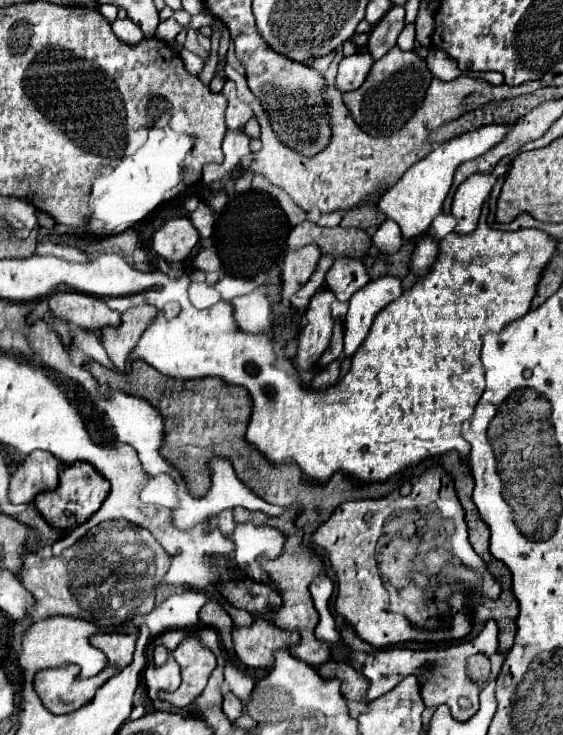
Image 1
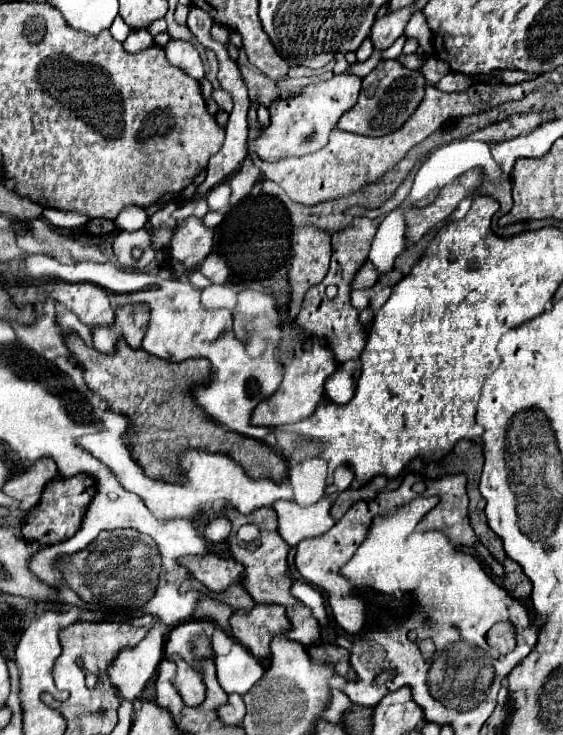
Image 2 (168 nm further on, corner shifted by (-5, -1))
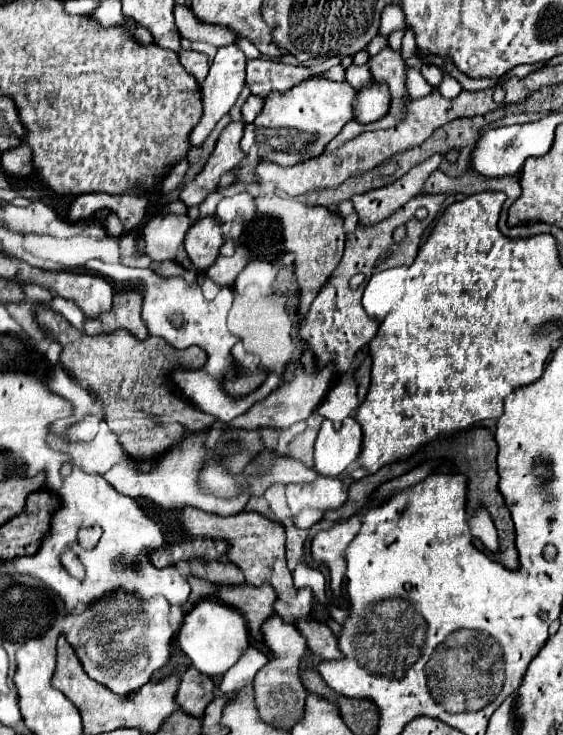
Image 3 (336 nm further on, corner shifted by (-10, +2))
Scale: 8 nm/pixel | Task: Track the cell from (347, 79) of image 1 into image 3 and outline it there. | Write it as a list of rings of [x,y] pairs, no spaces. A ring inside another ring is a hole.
[[[311,77],[301,81],[299,85],[295,85],[293,89],[285,91],[285,93],[271,93],[265,97],[265,105],[263,111],[257,115],[257,119],[253,123],[245,125],[245,135],[241,139],[241,149],[245,153],[249,153],[251,149],[257,151],[259,159],[267,159],[279,165],[297,165],[301,161],[313,159],[317,155],[321,155],[325,151],[325,145],[343,129],[343,125],[347,121],[353,119],[353,103],[355,103],[355,93],[357,89],[353,89],[347,81],[337,83],[337,81],[329,81],[323,77]]]

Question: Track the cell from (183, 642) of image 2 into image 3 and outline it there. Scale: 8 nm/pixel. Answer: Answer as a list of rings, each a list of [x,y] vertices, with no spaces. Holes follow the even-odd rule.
[[[193,665],[181,675],[181,685],[177,689],[177,703],[183,713],[203,719],[203,711],[207,703],[215,699],[215,681],[203,673],[199,673]]]

